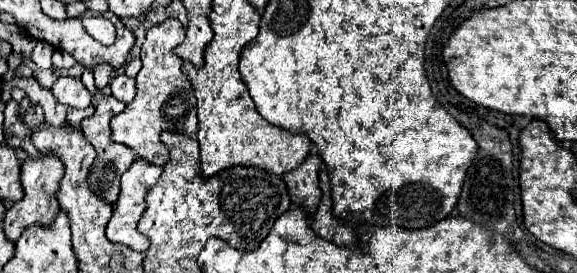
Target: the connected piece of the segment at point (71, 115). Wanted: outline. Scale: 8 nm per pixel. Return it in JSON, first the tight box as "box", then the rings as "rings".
{"box":[67,104,95,128],"rings":[[[91,104],[85,109],[75,109],[72,107],[69,107],[67,110],[67,122],[74,126],[74,128],[80,128],[81,121],[91,116],[95,111],[95,107]]]}

